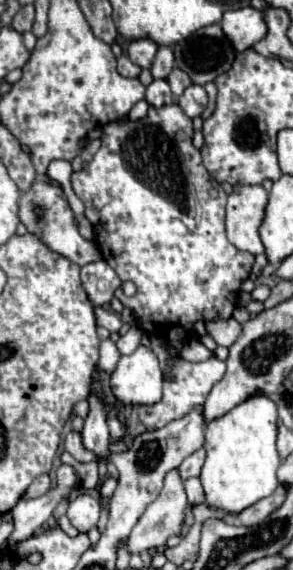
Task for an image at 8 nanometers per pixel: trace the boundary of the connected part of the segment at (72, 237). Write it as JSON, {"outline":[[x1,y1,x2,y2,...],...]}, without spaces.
{"outline":[[36,181,32,185,32,189,20,197,20,221,26,225,28,233,34,233,52,251,68,257,70,261,74,261,80,267,102,259,98,249,78,233,78,229,74,225,74,213,70,209,66,197,62,195,60,187,52,187,46,181]]}

